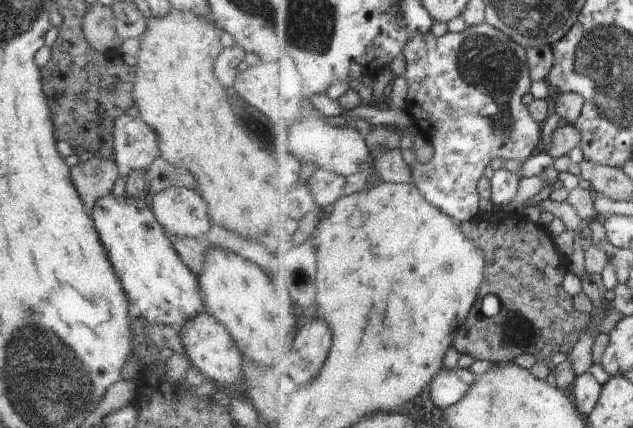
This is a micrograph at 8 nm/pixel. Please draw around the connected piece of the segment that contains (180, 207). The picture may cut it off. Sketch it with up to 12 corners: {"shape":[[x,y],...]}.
{"shape":[[196,190],[147,198],[164,231],[204,239],[212,224]]}

